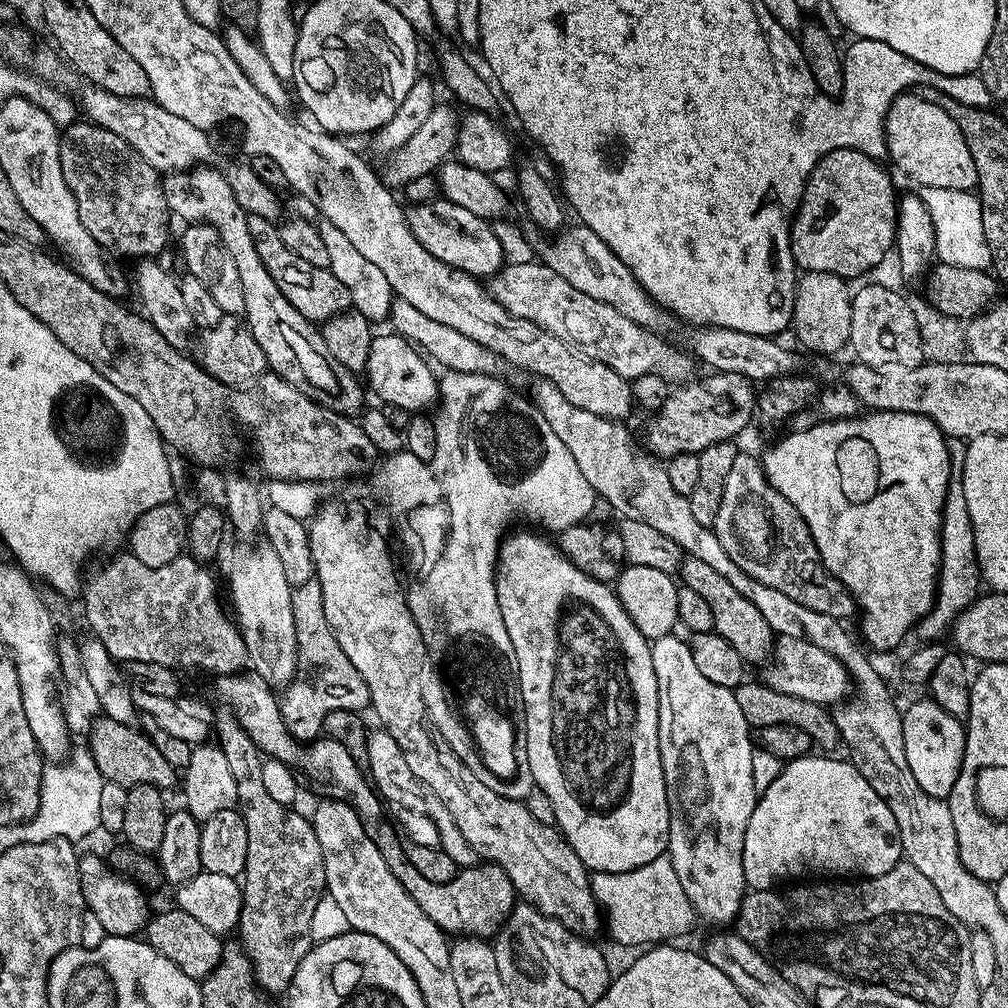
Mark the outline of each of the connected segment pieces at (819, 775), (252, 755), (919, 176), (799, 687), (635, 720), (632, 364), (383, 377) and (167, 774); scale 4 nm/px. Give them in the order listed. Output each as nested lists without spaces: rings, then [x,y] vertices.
[[[809,754],[797,760],[787,761],[781,767],[778,778],[770,782],[765,792],[759,793],[754,814],[750,814],[750,823],[746,826],[746,842],[742,842],[742,870],[744,871],[744,883],[749,889],[764,892],[767,888],[776,888],[785,882],[800,882],[805,878],[863,878],[865,876],[877,876],[886,874],[895,864],[901,863],[900,835],[898,834],[898,822],[894,822],[894,814],[890,814],[890,806],[878,798],[874,786],[862,778],[862,774],[847,759],[831,760],[828,754],[816,756]]]
[[[220,710],[216,726],[214,722],[214,736],[222,754],[226,754],[226,766],[230,766],[234,786],[238,786],[236,802],[246,826],[239,943],[250,958],[261,989],[269,994],[284,994],[302,958],[314,947],[310,918],[314,918],[314,906],[326,892],[322,846],[318,846],[318,834],[314,834],[307,815],[299,816],[295,807],[270,798],[266,781],[262,779],[264,760],[260,747],[242,730],[238,718],[227,710]]]
[[[905,94],[893,102],[884,119],[884,137],[888,143],[889,161],[896,163],[897,173],[905,172],[920,188],[941,188],[942,190],[962,190],[971,192],[978,184],[978,170],[974,166],[974,158],[970,158],[970,146],[966,146],[966,138],[962,138],[962,130],[958,130],[958,122],[942,110],[934,102],[926,102],[919,94]]]
[[[776,636],[774,655],[768,666],[762,676],[763,683],[782,694],[790,694],[794,698],[806,698],[806,702],[825,706],[839,705],[849,695],[850,677],[846,666],[838,662],[834,654],[826,654],[822,646],[814,646],[814,642],[806,642],[802,638]]]
[[[516,532],[505,535],[496,554],[496,593],[498,610],[502,610],[502,622],[506,622],[506,634],[514,642],[516,655],[516,679],[518,695],[524,703],[524,733],[526,734],[526,758],[530,758],[530,774],[535,787],[541,788],[550,798],[556,815],[555,827],[578,854],[584,867],[592,872],[629,872],[654,858],[665,855],[668,850],[668,827],[670,810],[666,798],[666,778],[662,770],[662,758],[658,746],[658,678],[654,674],[652,645],[648,637],[634,626],[630,614],[616,597],[611,583],[596,580],[590,574],[578,570],[561,553],[547,535],[536,532]]]
[[[538,260],[507,263],[490,278],[490,291],[510,314],[534,322],[584,357],[610,366],[610,370],[622,374],[629,382],[639,381],[642,376],[654,376],[661,381],[669,380],[669,385],[680,386],[693,379],[694,360],[687,351],[670,347],[659,333],[640,328],[614,307],[575,290],[566,278],[559,277]]]
[[[376,334],[372,337],[370,358],[366,369],[366,377],[368,376],[366,384],[371,395],[373,392],[378,399],[385,400],[396,408],[405,408],[408,414],[415,413],[417,409],[428,410],[424,408],[430,407],[431,404],[433,407],[438,400],[438,376],[437,373],[432,373],[433,365],[425,359],[421,349],[415,344],[401,335],[389,335]]]
[[[106,715],[93,720],[92,728],[86,737],[86,747],[92,753],[94,766],[98,766],[105,780],[118,782],[126,789],[139,784],[149,784],[161,790],[168,790],[175,780],[177,783],[177,768],[170,766],[170,762],[162,758],[151,735],[143,736],[134,729],[132,724],[114,722],[114,718]]]

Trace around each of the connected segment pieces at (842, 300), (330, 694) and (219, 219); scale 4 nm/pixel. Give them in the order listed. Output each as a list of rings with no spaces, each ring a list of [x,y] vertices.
[[[825,272],[803,273],[797,281],[792,328],[799,342],[816,356],[831,356],[850,342],[852,292],[843,277]]]
[[[315,578],[293,587],[294,630],[298,642],[296,672],[279,697],[280,713],[286,722],[286,730],[295,740],[311,742],[324,731],[326,714],[334,710],[360,712],[369,707],[368,687],[362,682],[362,674],[354,670],[354,662],[338,646],[332,627],[326,622],[326,610],[322,602],[322,586]]]
[[[197,166],[192,169],[188,169],[184,172],[172,172],[167,173],[163,177],[163,196],[166,198],[168,211],[171,215],[176,215],[182,219],[184,219],[185,223],[203,223],[212,225],[218,230],[219,237],[222,238],[223,245],[226,246],[226,250],[229,251],[230,256],[234,260],[234,266],[237,267],[238,271],[238,278],[241,279],[241,287],[242,287],[242,300],[243,300],[243,310],[242,314],[244,315],[244,321],[247,325],[248,329],[251,332],[251,336],[254,338],[256,342],[258,342],[258,346],[261,347],[262,352],[266,355],[266,360],[268,364],[268,368],[271,368],[274,364],[300,364],[302,366],[302,370],[306,372],[306,378],[312,380],[312,384],[316,384],[318,388],[322,388],[322,390],[314,390],[314,400],[317,403],[323,405],[324,407],[330,409],[332,412],[336,412],[340,415],[351,415],[356,416],[359,415],[363,408],[365,407],[364,403],[364,392],[366,396],[366,390],[363,386],[363,383],[360,381],[358,382],[359,377],[353,373],[348,371],[336,358],[334,358],[334,354],[331,353],[329,349],[327,349],[327,345],[325,342],[323,331],[313,322],[305,318],[304,315],[300,314],[298,310],[294,309],[294,306],[291,305],[289,301],[287,301],[286,296],[282,294],[282,290],[278,289],[278,286],[274,283],[274,278],[271,277],[270,272],[266,268],[266,266],[262,263],[262,258],[258,255],[258,250],[255,249],[254,245],[254,238],[250,235],[250,228],[249,228],[249,215],[245,211],[245,209],[239,205],[238,200],[234,196],[234,192],[230,189],[230,184],[227,179],[227,175],[221,171],[218,172],[212,168],[208,168],[212,166]]]

